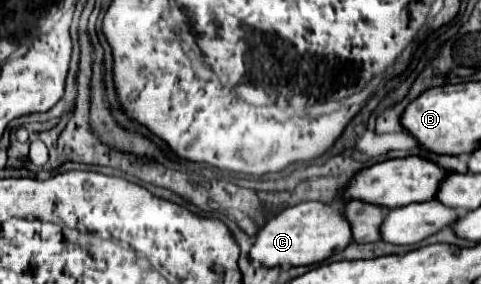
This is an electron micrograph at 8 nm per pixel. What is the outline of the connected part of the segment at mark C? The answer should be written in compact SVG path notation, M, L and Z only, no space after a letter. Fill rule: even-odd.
M304 201L294 207L284 209L280 215L270 219L266 227L258 233L250 259L260 265L314 265L322 263L334 253L344 251L352 243L352 229L344 221L344 213L332 205L320 201Z

